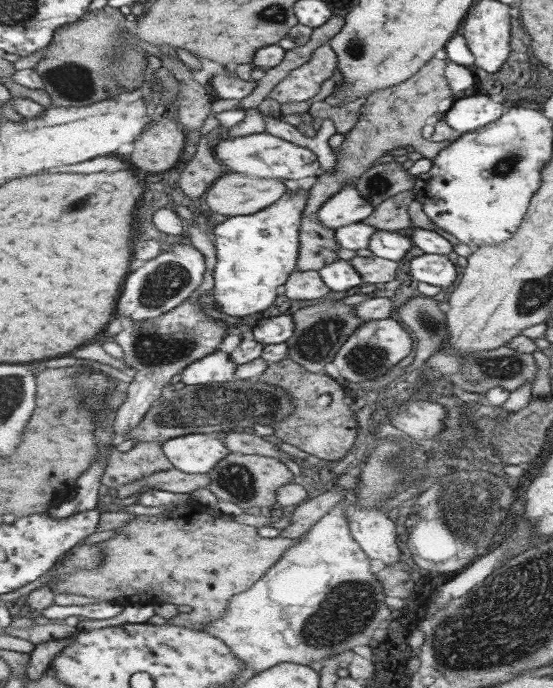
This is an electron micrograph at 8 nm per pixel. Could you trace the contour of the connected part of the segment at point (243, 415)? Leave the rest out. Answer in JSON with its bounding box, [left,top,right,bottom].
[130,378,294,460]

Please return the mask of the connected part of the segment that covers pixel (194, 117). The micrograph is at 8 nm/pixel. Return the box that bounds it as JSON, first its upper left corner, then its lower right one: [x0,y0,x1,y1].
[160,54,213,130]

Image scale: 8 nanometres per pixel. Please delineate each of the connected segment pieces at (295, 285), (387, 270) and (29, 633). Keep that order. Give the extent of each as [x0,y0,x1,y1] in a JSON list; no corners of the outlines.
[[284,269,331,300],[348,256,399,286],[1,622,78,645]]

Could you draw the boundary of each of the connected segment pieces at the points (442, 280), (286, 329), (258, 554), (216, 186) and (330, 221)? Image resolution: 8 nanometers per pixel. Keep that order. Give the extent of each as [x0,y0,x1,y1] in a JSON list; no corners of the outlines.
[[410,254,458,289],[253,314,295,344],[52,499,302,628],[205,171,287,218],[320,183,377,231]]

